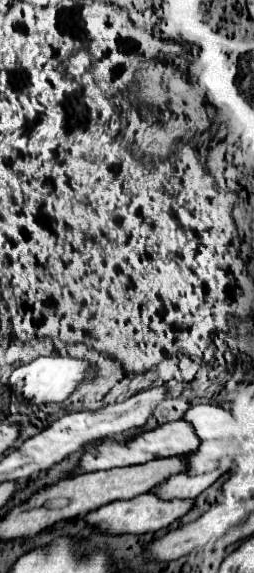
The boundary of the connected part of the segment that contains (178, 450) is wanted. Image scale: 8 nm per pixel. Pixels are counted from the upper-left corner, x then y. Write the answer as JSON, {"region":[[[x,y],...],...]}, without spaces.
{"region":[[[173,421],[173,423],[161,425],[161,427],[153,429],[153,431],[147,431],[143,435],[139,435],[139,437],[133,437],[129,443],[113,443],[113,441],[97,443],[95,449],[87,451],[81,457],[79,467],[75,469],[75,475],[89,473],[89,471],[101,471],[101,469],[137,465],[137,463],[145,463],[145,461],[151,461],[151,459],[159,459],[159,457],[193,453],[195,449],[199,449],[199,445],[201,445],[201,441],[199,441],[199,437],[195,437],[195,431],[191,429],[191,425],[187,425],[187,421]]]}

